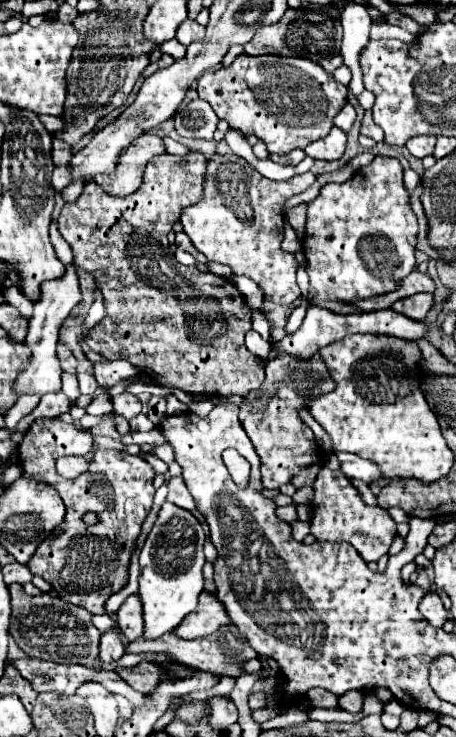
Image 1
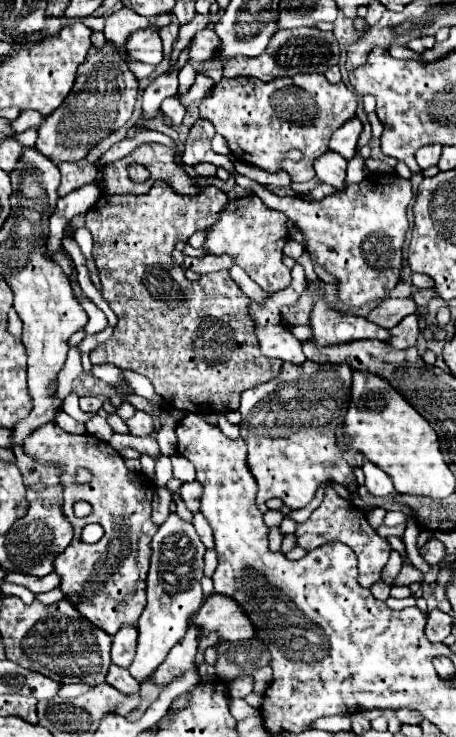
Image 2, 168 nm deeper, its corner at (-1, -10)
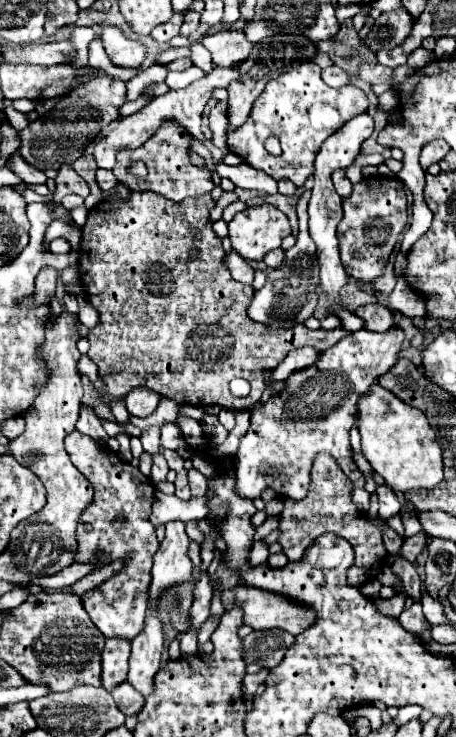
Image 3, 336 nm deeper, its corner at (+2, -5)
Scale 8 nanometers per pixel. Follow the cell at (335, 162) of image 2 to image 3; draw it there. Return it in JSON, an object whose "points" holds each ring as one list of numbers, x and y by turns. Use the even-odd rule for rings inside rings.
{"points":[[338,168,338,170,334,170,334,174,332,174,332,180,334,180,334,188,336,188,336,192,338,192,342,198,346,198,346,196,352,192,352,182,346,178,346,172,344,172,344,168]]}

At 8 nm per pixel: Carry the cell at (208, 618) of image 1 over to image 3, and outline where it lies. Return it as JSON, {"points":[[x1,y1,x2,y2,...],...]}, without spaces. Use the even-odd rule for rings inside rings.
{"points":[[236,586,230,590,222,590,222,606,226,612,240,608,244,614,244,624,250,626,252,630,272,630,272,628,280,628,286,630,290,634,300,634,300,630,308,628,308,622,312,622,312,610,302,610,302,606,292,606,292,602,288,602,286,598,280,598,278,594,268,594,266,590,256,590,250,586]]}

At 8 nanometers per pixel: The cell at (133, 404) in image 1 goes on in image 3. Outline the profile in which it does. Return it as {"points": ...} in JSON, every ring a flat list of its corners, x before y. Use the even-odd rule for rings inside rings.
{"points":[[150,426,148,430,142,430,140,440,142,440,142,446,148,454,156,454,160,450,160,428]]}

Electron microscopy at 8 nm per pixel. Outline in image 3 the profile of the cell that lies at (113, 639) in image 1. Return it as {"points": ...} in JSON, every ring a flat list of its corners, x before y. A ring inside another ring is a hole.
{"points":[[120,682,118,686,114,686,112,696,126,716,136,714,144,706,144,696,140,696,140,692,136,692,128,682]]}

